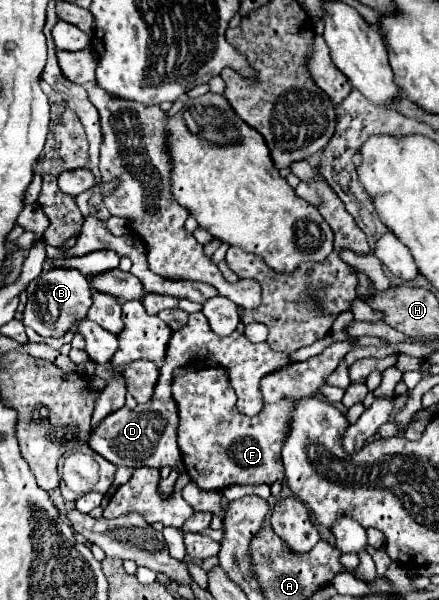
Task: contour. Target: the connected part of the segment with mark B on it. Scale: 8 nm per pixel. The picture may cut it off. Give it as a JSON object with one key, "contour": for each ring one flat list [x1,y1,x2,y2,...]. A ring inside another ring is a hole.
{"contour":[[47,270,37,280,27,286,27,306,23,312,23,324,33,328,43,338,59,338,69,330,75,330,75,324,87,316,91,308,89,282,77,270]]}

